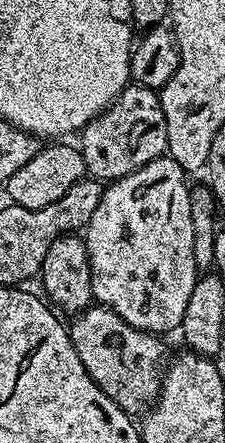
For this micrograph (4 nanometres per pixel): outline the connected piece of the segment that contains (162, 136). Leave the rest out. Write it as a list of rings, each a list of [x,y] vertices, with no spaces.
[[[126,86],[106,110],[86,124],[80,138],[79,149],[90,178],[116,180],[154,162],[169,149],[167,116],[163,116],[160,93],[146,86]]]

